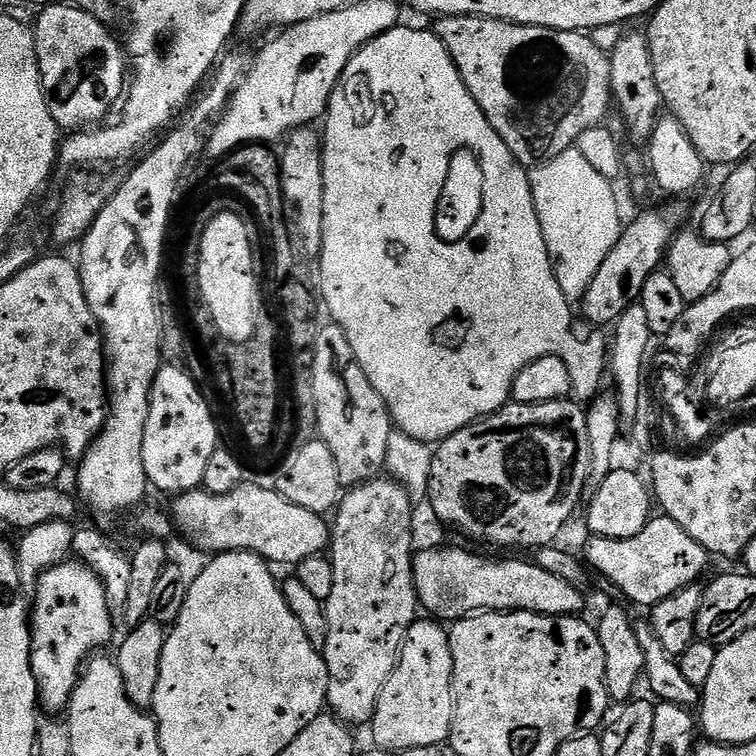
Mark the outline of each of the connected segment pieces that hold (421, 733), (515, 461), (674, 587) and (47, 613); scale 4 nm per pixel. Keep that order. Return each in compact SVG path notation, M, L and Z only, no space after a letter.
M417 618L409 626L394 670L376 699L371 728L373 742L388 754L447 741L452 733L452 655L443 623Z
M575 399L555 400L554 402L538 402L537 404L518 404L509 402L499 408L494 414L483 416L475 420L470 426L450 434L450 438L435 445L430 466L430 486L428 500L434 506L434 511L442 524L449 529L457 528L465 532L472 540L481 540L484 544L497 544L500 548L532 548L539 550L557 543L560 531L568 524L576 503L584 494L584 487L589 487L592 459L590 458L590 442L588 441L588 427L586 426L587 411L575 404Z
M663 514L649 520L641 532L634 534L634 538L619 540L589 535L587 539L582 551L587 567L593 573L596 571L605 576L626 599L641 604L644 610L650 610L662 602L662 598L670 598L670 594L697 583L710 561L709 552L694 542L678 522Z
M68 558L61 564L54 565L36 581L30 596L30 666L39 703L48 714L60 714L67 709L68 697L79 680L86 661L93 654L107 649L112 644L111 610L103 582L94 570L76 558Z

